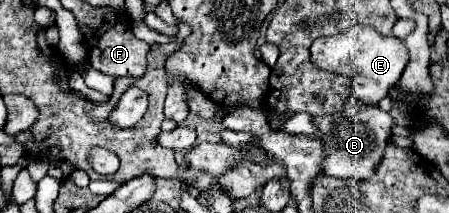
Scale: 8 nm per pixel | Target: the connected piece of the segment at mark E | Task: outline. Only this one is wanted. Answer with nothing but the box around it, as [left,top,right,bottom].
[310,24,409,106]

